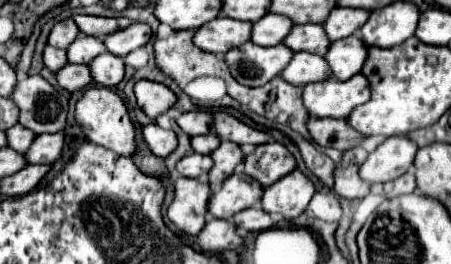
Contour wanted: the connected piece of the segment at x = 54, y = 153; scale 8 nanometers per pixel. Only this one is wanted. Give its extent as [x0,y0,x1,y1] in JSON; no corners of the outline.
[23,132,63,164]

